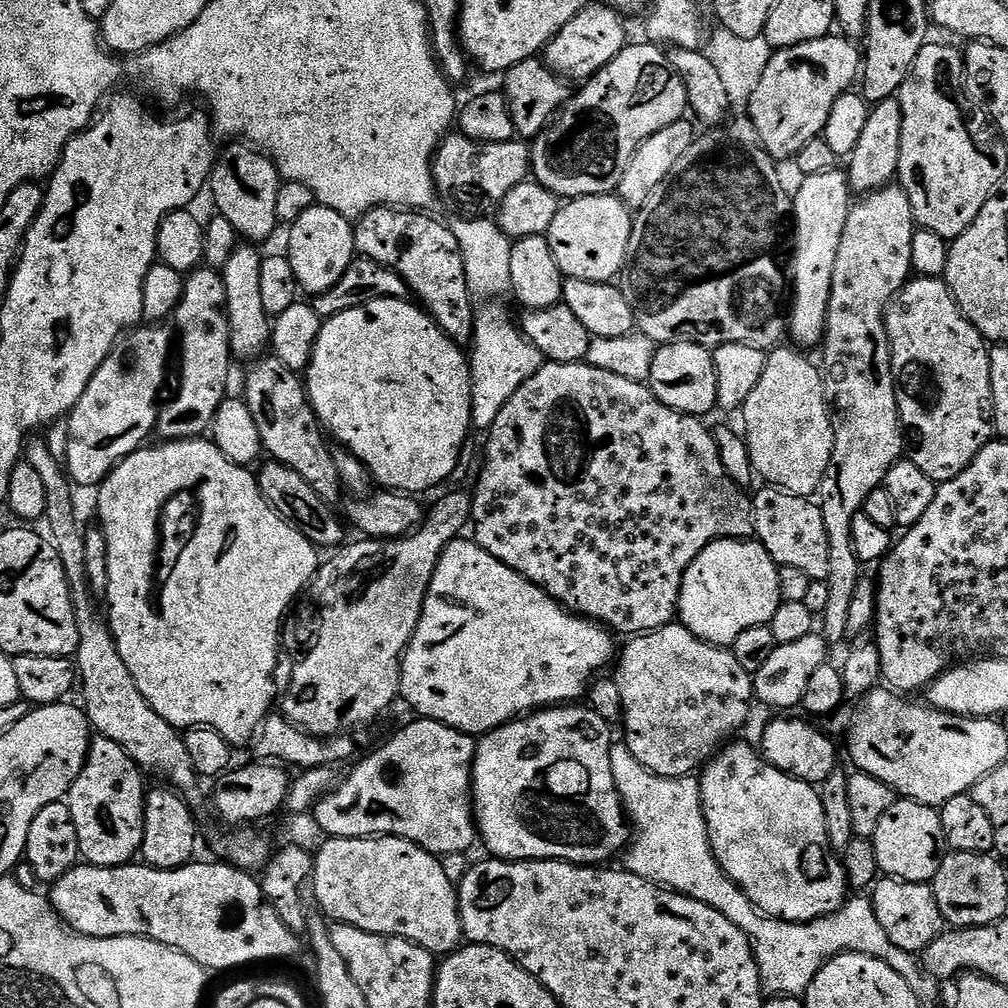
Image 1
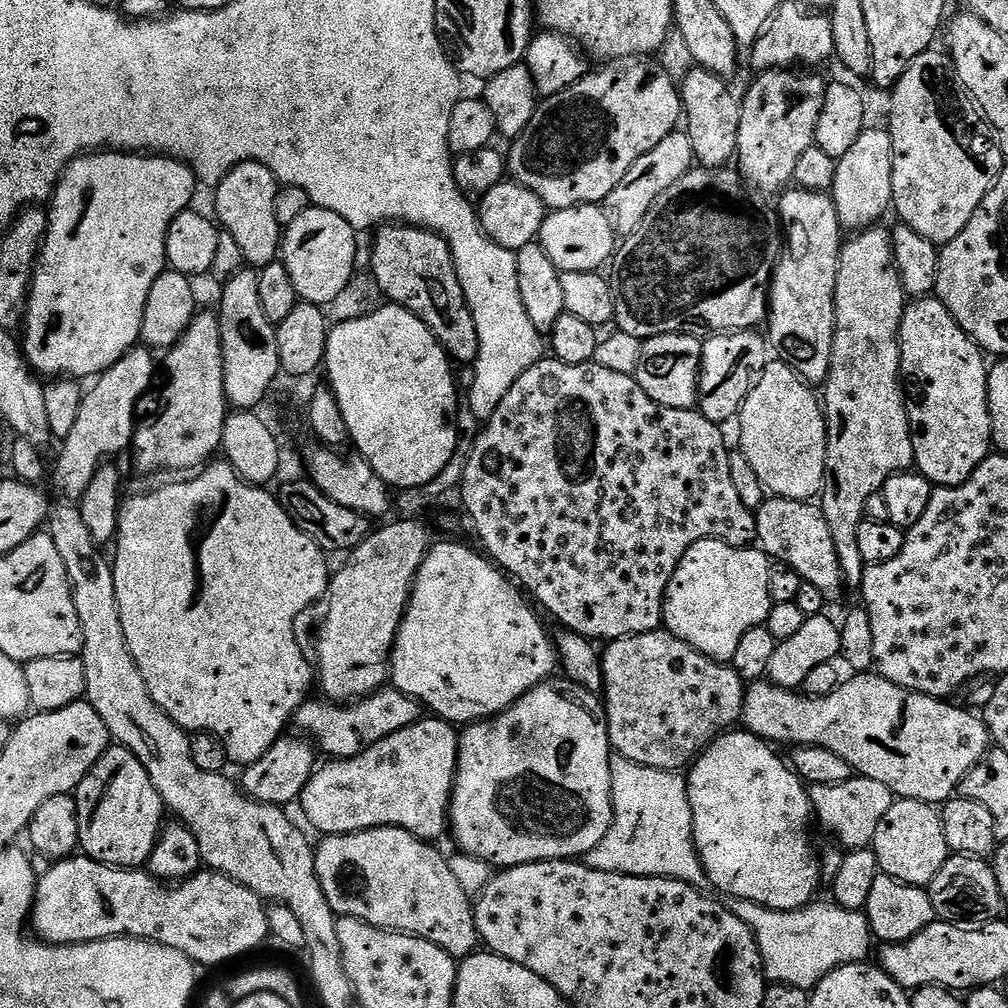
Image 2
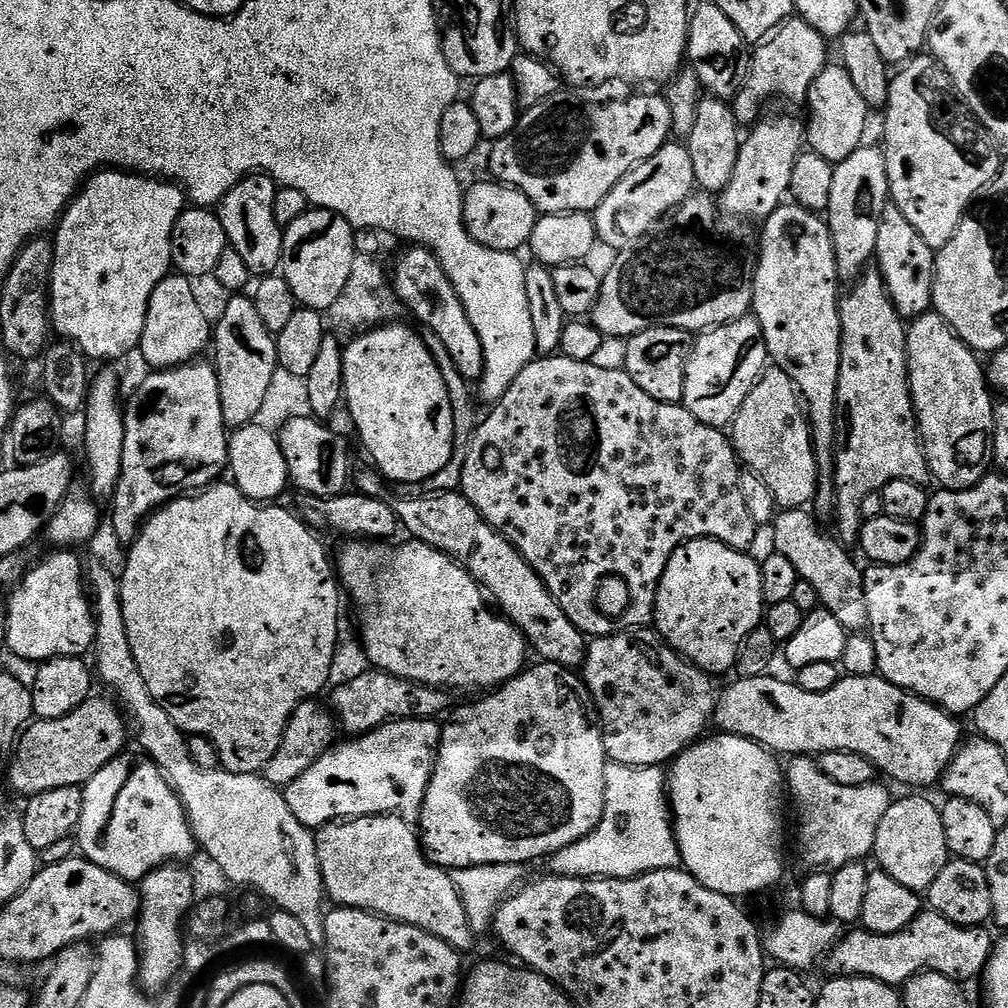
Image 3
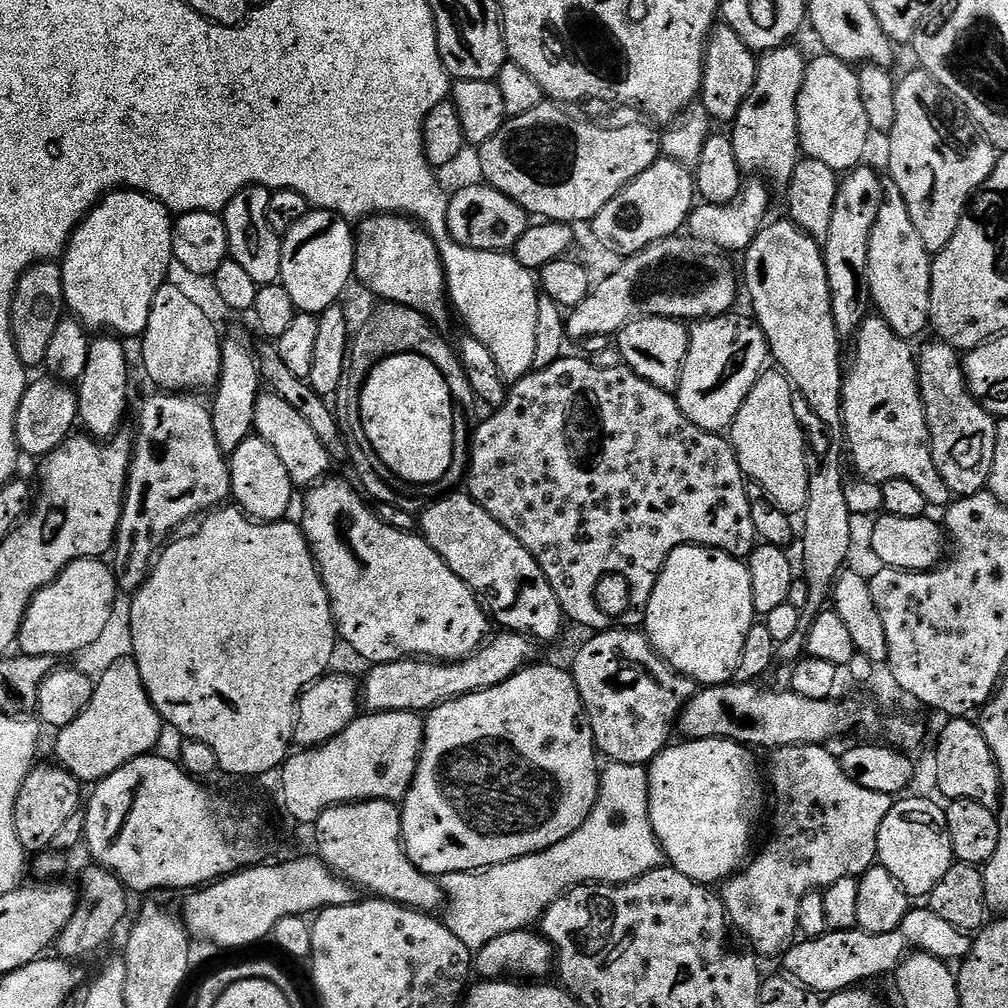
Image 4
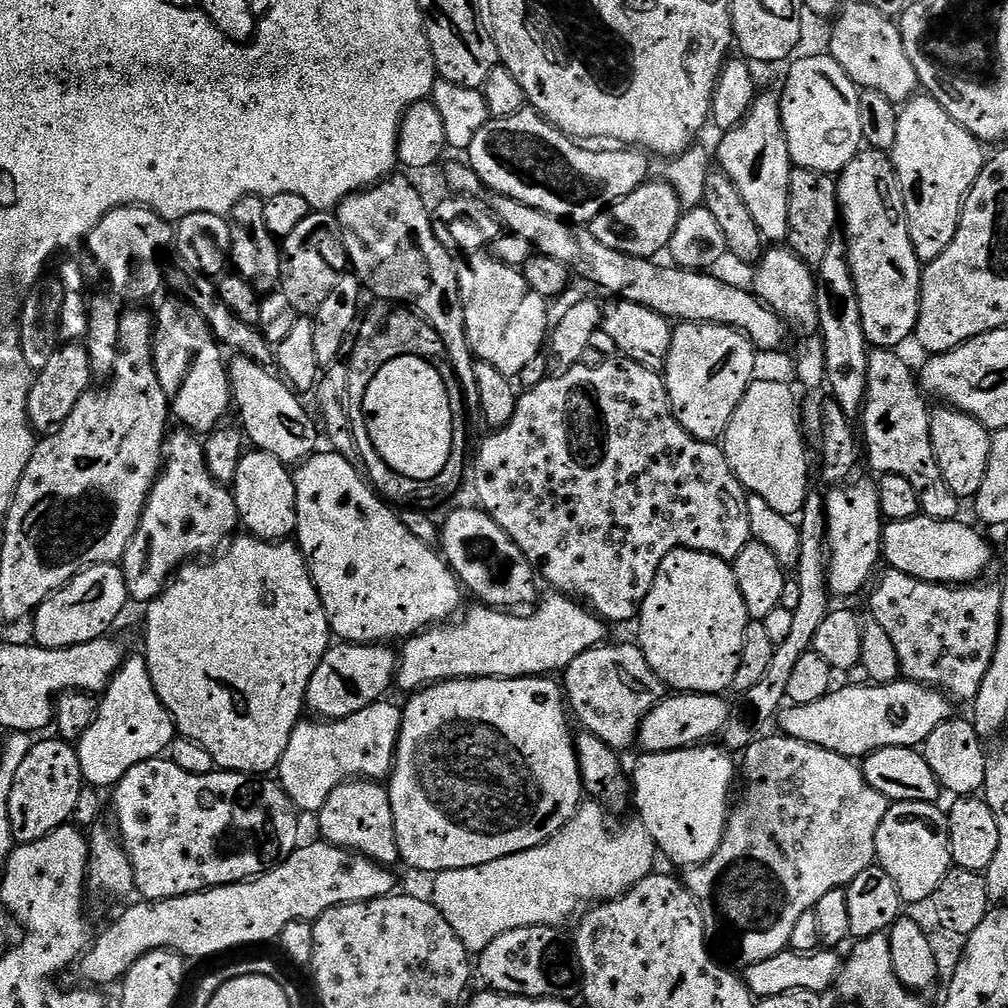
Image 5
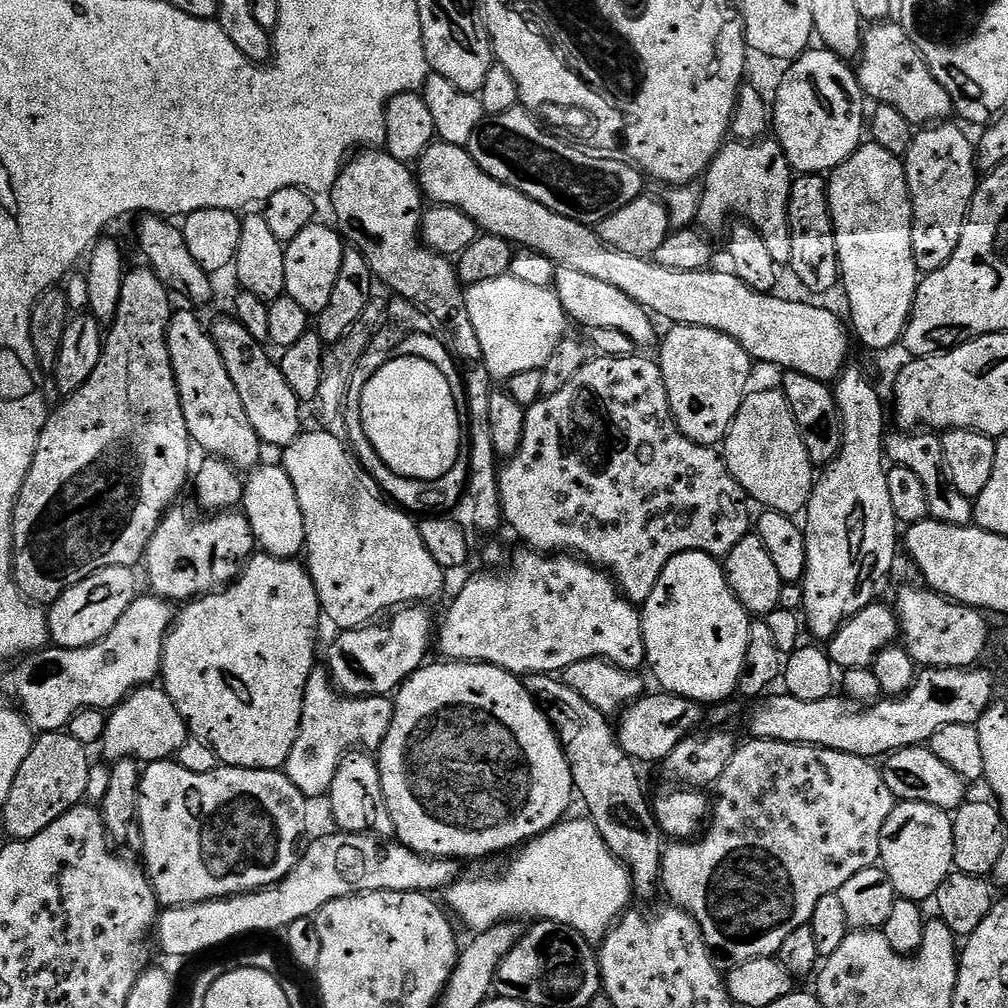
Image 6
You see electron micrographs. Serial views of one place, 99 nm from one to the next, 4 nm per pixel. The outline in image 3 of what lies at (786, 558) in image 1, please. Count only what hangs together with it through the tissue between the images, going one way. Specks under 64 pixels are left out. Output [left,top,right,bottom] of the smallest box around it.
[770,508,870,633]

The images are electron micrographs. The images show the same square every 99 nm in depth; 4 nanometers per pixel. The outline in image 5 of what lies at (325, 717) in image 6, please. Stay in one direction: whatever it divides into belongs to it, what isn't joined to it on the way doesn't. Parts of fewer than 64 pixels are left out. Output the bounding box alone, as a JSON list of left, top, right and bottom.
[278,703,404,814]

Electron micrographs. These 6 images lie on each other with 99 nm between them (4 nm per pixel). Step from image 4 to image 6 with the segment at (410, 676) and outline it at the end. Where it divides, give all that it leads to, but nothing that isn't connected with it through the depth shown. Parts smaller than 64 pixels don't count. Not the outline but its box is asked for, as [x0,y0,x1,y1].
[434,550,646,674]

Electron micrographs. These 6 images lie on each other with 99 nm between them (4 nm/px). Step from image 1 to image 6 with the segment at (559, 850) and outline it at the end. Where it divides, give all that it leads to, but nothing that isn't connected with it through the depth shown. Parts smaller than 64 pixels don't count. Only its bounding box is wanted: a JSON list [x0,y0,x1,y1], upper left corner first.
[378,662,574,862]

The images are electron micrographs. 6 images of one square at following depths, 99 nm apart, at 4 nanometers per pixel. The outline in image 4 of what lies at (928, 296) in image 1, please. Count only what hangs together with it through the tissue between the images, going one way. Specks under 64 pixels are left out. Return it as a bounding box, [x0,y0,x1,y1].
[918,342,997,497]

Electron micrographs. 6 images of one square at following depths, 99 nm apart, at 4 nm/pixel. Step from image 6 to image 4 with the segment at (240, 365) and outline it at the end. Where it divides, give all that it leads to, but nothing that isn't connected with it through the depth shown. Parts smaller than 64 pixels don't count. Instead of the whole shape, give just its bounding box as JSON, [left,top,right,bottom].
[254,394,334,490]

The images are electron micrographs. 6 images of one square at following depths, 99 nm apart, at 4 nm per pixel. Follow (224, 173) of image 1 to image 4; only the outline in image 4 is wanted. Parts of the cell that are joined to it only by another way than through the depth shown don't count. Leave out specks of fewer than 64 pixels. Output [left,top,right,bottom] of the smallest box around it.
[222,184,282,285]

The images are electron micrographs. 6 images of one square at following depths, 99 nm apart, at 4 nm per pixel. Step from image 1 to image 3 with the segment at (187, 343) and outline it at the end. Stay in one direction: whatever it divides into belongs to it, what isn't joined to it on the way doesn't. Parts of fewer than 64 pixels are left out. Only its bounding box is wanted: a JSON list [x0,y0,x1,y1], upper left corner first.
[110,362,230,546]

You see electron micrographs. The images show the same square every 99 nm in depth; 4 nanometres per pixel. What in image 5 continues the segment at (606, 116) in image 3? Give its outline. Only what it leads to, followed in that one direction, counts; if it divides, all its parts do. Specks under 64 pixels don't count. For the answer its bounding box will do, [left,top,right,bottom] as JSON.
[466,110,650,226]

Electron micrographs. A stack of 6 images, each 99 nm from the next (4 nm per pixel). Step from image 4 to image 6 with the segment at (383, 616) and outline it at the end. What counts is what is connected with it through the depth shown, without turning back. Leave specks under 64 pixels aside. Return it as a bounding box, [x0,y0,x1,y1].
[282,430,445,630]

